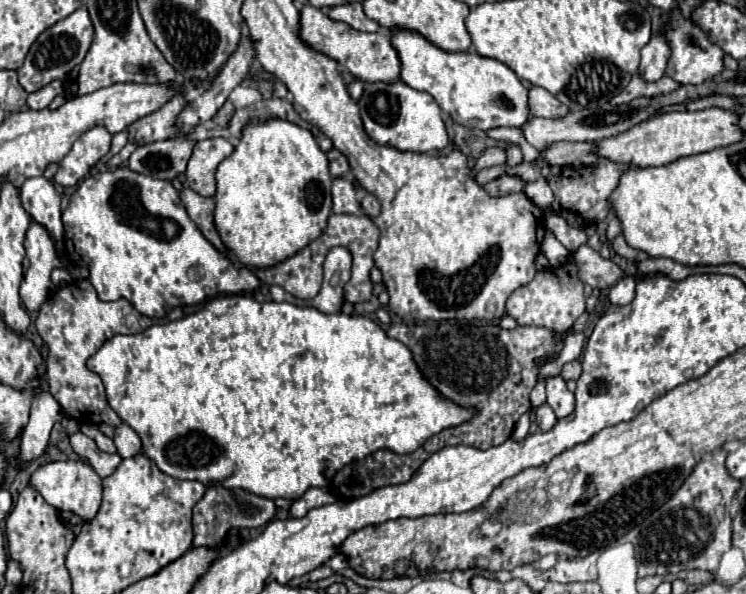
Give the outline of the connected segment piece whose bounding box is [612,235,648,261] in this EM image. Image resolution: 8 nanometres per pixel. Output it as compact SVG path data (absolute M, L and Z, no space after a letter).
M616 235L616 237L612 239L612 249L614 249L620 257L626 257L626 259L630 259L630 261L644 261L644 259L648 259L648 255L646 255L644 251L638 251L638 249L630 247L630 245L626 243L624 235Z

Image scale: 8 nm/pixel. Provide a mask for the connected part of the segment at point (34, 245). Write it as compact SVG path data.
M32 223L26 233L26 259L24 259L24 279L20 283L20 299L28 311L38 311L40 305L54 293L50 273L56 267L66 267L56 255L54 241L46 229Z

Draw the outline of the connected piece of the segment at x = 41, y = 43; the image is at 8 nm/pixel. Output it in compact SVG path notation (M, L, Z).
M86 7L74 11L72 15L68 15L66 19L54 23L52 27L48 27L30 47L24 65L16 71L18 73L18 81L22 85L22 89L26 93L36 93L38 89L46 87L50 81L54 79L64 79L74 67L78 67L90 45L94 41L94 25L90 21L90 15L86 13Z

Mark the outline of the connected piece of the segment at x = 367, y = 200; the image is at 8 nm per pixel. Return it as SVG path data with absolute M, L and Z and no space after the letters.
M368 193L368 195L362 199L362 211L364 211L370 219L378 217L378 213L380 213L380 201L378 201L372 193Z

